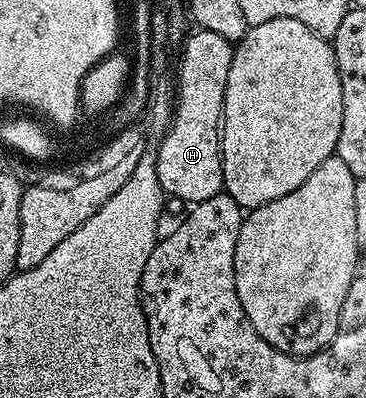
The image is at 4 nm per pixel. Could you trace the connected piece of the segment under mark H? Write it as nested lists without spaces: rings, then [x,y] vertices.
[[[195,28],[190,38],[181,42],[182,58],[176,61],[176,100],[174,102],[174,119],[170,129],[162,137],[158,145],[156,159],[156,175],[160,179],[163,194],[179,197],[185,203],[197,203],[204,199],[212,199],[223,192],[224,167],[222,166],[222,108],[224,107],[224,91],[228,83],[228,67],[232,67],[234,45],[224,35],[216,35],[216,31]]]

